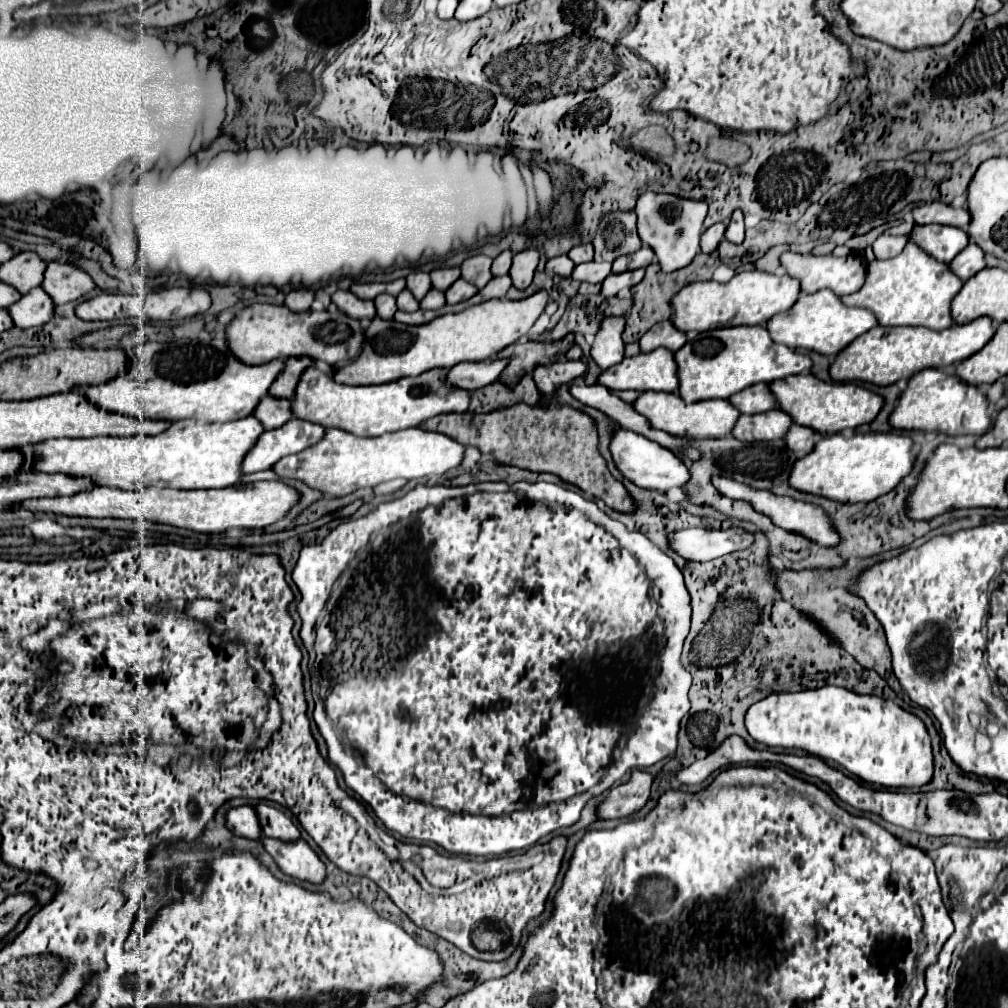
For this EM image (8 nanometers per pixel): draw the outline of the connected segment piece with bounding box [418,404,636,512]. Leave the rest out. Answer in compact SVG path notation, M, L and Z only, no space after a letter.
M514 404L512 408L496 410L484 416L470 412L450 412L428 418L420 422L418 428L448 434L464 446L476 446L482 454L490 454L500 464L510 464L532 472L558 474L564 482L576 484L582 492L592 494L592 498L600 498L608 508L618 512L636 508L624 486L610 476L604 458L596 450L598 434L594 422L574 408L550 406L548 410L542 410L528 404Z

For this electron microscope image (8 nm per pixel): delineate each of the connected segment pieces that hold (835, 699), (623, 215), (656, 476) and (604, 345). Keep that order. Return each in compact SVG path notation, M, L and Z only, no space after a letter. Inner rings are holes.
M838 686L802 690L796 694L766 696L748 710L746 728L756 742L762 742L770 748L802 748L822 760L834 760L850 774L882 788L920 788L930 782L934 772L930 734L916 714L902 710L892 700L884 700L878 696L862 696Z
M612 212L606 214L598 226L592 240L596 262L614 262L618 256L636 252L642 242L636 234L636 214L634 212Z
M618 428L610 438L610 452L612 452L614 466L620 470L620 474L640 488L666 492L668 488L680 488L688 480L688 470L676 454L672 454L668 448L662 448L658 442L652 442L632 430Z
M606 316L600 320L600 328L590 348L590 356L602 370L618 364L624 358L624 342L620 338L622 330L624 316Z

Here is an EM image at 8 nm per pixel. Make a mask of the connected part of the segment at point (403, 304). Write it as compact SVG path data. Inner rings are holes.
M402 290L402 292L396 296L396 304L398 304L398 310L404 310L404 312L414 312L414 310L418 310L418 300L412 296L410 290Z

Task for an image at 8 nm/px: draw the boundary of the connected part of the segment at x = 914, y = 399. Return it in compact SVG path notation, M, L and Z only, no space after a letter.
M926 368L914 374L908 380L906 390L900 394L894 412L890 414L890 426L898 430L920 430L920 432L936 432L948 436L960 434L984 434L988 426L992 426L992 416L988 414L988 402L976 386L964 384L954 374L942 374L936 368Z

